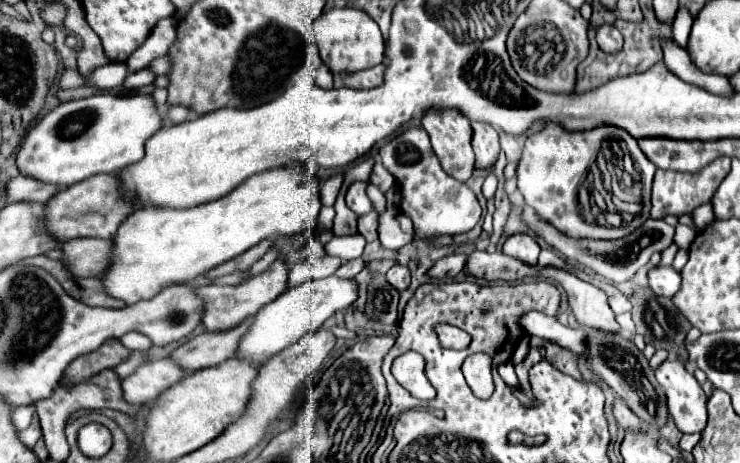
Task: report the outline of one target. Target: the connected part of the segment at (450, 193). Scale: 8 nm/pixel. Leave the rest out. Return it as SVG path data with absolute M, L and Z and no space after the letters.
M408 126L402 130L380 148L380 160L400 184L400 210L412 218L416 240L424 240L434 234L462 234L478 224L482 208L474 192L442 170L440 160L430 146L430 136L424 128Z

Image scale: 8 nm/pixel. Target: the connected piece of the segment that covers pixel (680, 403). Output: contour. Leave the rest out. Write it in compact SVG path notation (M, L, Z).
M664 360L656 370L656 380L664 388L668 410L680 432L702 432L706 428L706 402L702 386L680 360Z

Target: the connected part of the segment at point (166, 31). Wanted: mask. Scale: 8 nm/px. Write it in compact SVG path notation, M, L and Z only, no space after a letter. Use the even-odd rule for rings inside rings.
M174 18L160 20L152 30L152 34L148 36L148 40L128 58L126 62L128 72L138 72L146 68L154 58L164 56L168 48L174 44L174 40L176 40L176 20Z

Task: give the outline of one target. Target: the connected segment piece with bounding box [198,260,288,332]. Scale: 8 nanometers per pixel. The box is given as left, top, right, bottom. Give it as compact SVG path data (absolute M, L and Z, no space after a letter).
M276 260L266 272L250 278L244 284L238 284L238 286L216 286L216 284L212 284L212 286L198 288L198 294L204 298L204 308L206 308L204 318L202 318L206 332L224 332L224 330L236 328L248 316L256 314L256 310L260 310L268 302L276 300L286 290L286 282L288 282L288 268L286 268L284 260Z

